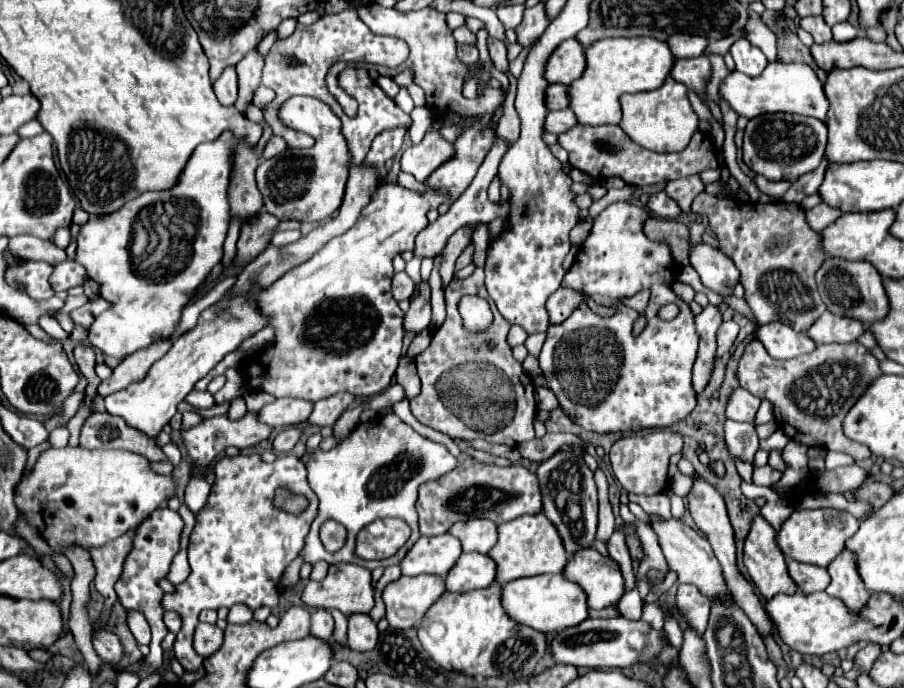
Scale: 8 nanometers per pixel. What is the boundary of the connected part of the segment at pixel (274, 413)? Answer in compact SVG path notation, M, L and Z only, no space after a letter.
M279 398L273 404L263 406L257 412L257 420L271 428L283 428L289 424L307 422L311 410L313 410L313 402L301 398Z

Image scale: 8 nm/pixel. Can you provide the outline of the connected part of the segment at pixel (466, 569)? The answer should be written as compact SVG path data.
M461 554L461 560L453 566L453 572L445 578L447 590L467 592L487 588L497 574L497 564L485 554Z

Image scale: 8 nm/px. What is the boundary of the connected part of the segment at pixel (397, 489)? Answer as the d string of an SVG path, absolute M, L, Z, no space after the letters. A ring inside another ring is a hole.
M395 414L377 416L369 422L357 424L351 436L345 442L339 442L329 452L315 448L313 460L307 464L307 472L309 472L309 486L319 498L319 514L313 520L311 532L305 538L305 548L301 552L305 556L305 562L311 562L311 564L319 560L325 560L329 564L353 562L371 570L377 566L399 564L407 554L407 550L421 536L417 528L417 512L415 512L417 488L429 480L441 478L443 474L451 472L455 466L457 466L457 458L447 450L445 444L433 442L421 436ZM329 518L341 522L347 528L347 542L337 554L325 552L319 540L319 528ZM377 518L405 520L411 528L411 538L395 556L383 562L367 562L355 556L355 538L359 534L359 528L371 524Z

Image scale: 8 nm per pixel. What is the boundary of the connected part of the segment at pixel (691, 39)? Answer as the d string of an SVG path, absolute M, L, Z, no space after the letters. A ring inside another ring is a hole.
M673 34L667 40L669 48L677 58L695 58L701 56L709 44L705 36L693 36L693 34Z

